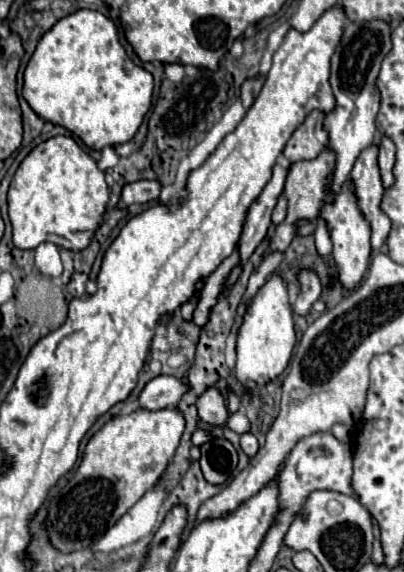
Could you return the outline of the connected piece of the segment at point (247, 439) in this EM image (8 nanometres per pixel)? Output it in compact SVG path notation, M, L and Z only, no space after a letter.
M249 432L241 434L241 448L243 448L243 452L245 452L249 458L251 458L251 456L255 456L255 452L259 450L257 438L255 438L253 434L249 434Z

